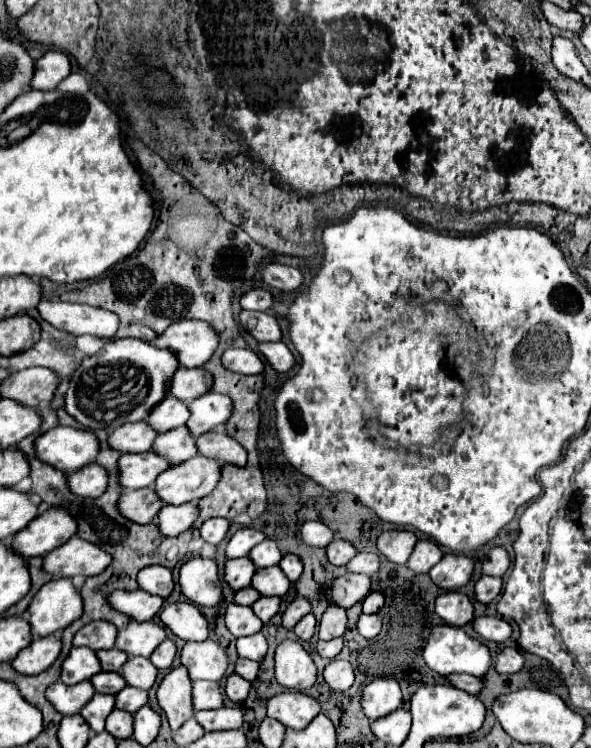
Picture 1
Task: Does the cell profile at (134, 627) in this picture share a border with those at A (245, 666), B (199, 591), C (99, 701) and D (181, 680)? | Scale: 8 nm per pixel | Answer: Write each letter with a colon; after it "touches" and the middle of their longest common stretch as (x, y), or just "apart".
A: apart
B: apart
C: apart
D: apart

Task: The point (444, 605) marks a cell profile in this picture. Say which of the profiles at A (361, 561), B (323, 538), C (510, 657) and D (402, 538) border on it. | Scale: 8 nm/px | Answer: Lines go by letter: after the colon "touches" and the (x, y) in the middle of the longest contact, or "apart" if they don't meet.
A: apart
B: apart
C: apart
D: apart

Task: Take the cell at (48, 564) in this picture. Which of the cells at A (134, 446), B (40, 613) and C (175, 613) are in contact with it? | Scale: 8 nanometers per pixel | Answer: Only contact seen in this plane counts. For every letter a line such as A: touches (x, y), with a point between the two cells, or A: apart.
A: apart
B: touches (62, 577)
C: apart

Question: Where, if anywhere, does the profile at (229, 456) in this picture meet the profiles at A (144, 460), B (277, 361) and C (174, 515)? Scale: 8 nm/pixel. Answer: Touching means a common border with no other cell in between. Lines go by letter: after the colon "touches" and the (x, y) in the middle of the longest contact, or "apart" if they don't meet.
A: apart
B: apart
C: apart

